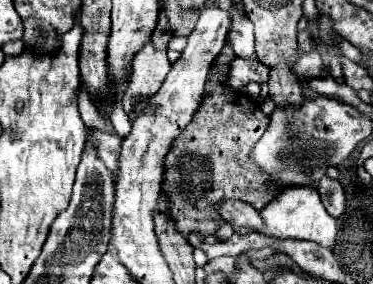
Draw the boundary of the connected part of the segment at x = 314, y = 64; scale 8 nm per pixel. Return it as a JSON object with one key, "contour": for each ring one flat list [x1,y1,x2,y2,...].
{"contour":[[311,52,311,54,303,54,301,58,297,58,295,66,293,66,295,74,299,76,299,80,305,78,315,78,315,76,327,76,329,72,325,70,319,52]]}

